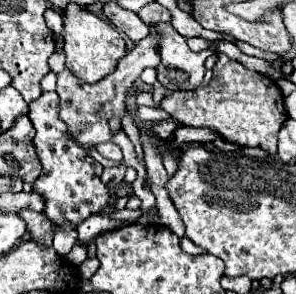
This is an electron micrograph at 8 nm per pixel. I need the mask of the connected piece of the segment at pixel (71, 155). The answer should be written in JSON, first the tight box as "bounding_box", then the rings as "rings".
{"bounding_box":[28,91,112,227],"rings":[[[54,91],[42,93],[36,101],[32,101],[28,117],[36,129],[34,145],[42,161],[42,175],[36,179],[34,191],[46,197],[44,213],[54,225],[70,223],[78,227],[86,217],[102,211],[108,207],[108,203],[112,203],[112,191],[106,189],[106,185],[100,181],[104,167],[68,139],[66,125],[58,117],[58,95]]]}

